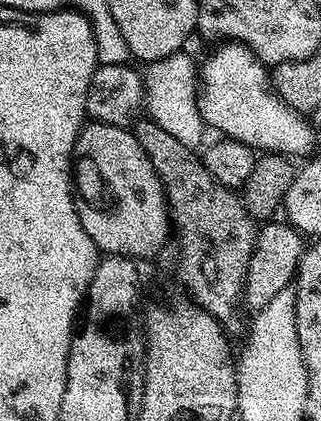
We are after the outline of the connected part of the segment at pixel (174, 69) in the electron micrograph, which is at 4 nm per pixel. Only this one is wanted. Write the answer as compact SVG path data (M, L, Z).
M178 52L167 56L158 62L148 63L143 70L143 81L145 83L144 105L149 106L148 117L159 124L179 140L179 144L187 144L194 148L200 147L201 130L201 109L197 106L199 93L199 70L185 52Z

